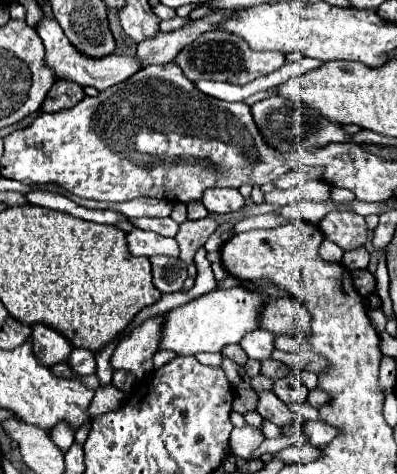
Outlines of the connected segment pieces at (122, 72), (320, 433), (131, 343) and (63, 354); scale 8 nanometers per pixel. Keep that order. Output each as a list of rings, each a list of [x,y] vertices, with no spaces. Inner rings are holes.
[[[45,17],[39,27],[37,27],[39,37],[43,39],[45,45],[45,65],[53,71],[55,79],[67,79],[67,81],[75,81],[81,87],[95,87],[99,91],[113,87],[125,79],[129,79],[133,73],[139,71],[139,63],[135,57],[125,57],[125,55],[107,55],[107,57],[89,57],[85,53],[81,53],[79,49],[75,49],[71,45],[71,41],[65,37],[61,25],[55,19]]]
[[[301,421],[301,431],[305,433],[309,445],[315,445],[315,447],[327,445],[327,441],[331,441],[339,433],[335,427],[323,421]]]
[[[155,317],[147,319],[141,327],[133,329],[113,351],[111,369],[127,371],[137,379],[153,373],[153,353],[155,353]]]
[[[33,325],[33,345],[35,345],[35,353],[39,357],[39,361],[43,361],[43,365],[55,365],[59,361],[67,361],[67,357],[73,351],[73,345],[67,337],[63,337],[63,333],[47,327],[47,325]]]

